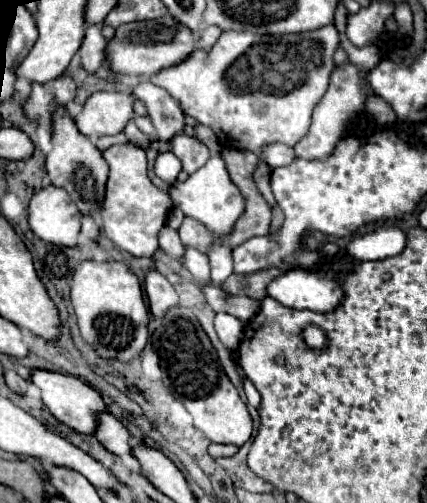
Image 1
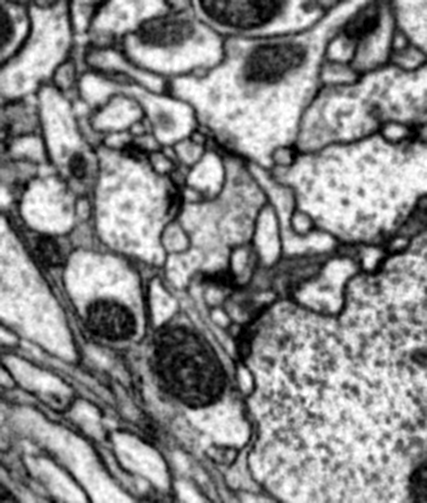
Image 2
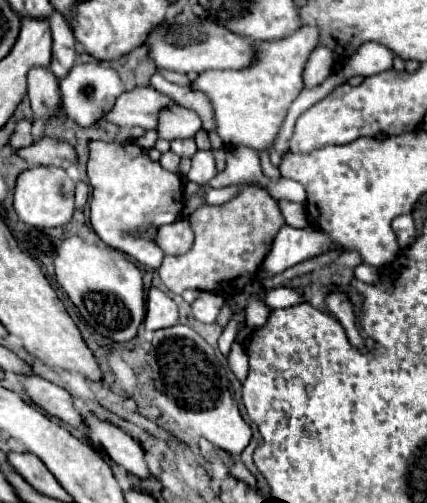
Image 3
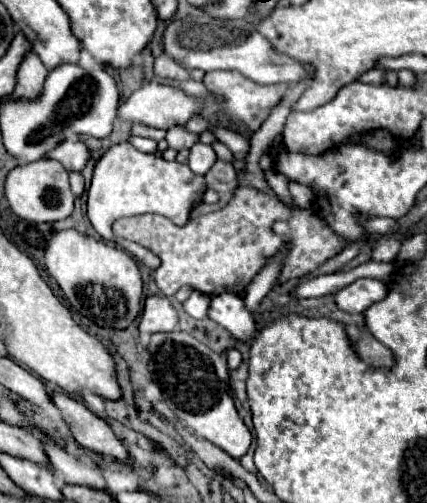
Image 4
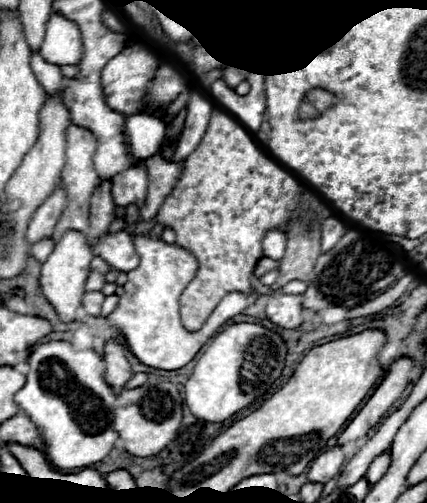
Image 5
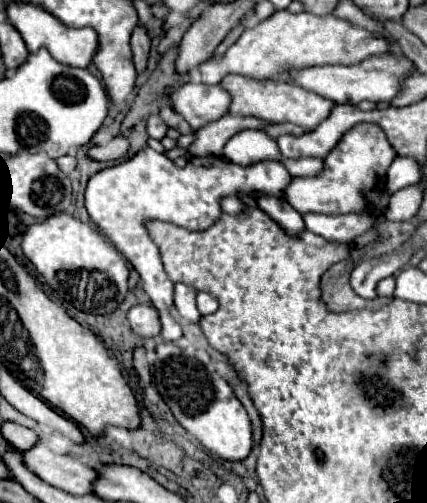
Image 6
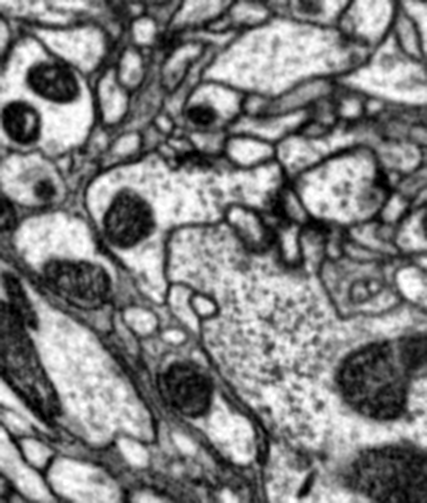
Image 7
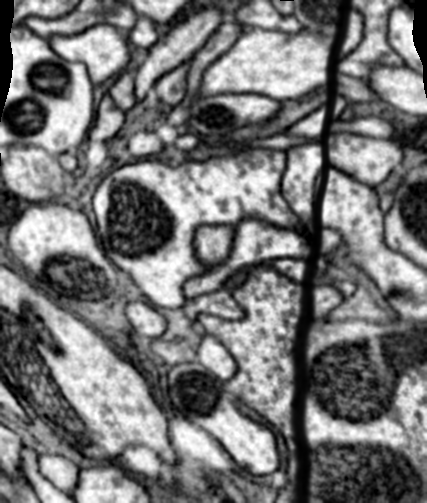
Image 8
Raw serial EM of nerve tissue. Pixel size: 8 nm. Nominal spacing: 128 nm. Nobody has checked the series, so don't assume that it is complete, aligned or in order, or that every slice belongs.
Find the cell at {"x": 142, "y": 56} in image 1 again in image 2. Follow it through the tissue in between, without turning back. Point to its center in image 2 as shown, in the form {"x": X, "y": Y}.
{"x": 174, "y": 45}

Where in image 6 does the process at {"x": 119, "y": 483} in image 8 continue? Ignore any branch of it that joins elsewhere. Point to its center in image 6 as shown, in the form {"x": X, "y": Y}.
{"x": 69, "y": 474}

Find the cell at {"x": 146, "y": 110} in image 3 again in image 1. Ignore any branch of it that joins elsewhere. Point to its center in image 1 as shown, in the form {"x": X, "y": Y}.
{"x": 106, "y": 113}

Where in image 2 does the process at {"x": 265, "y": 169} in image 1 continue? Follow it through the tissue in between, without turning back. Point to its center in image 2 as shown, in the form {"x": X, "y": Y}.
{"x": 267, "y": 243}

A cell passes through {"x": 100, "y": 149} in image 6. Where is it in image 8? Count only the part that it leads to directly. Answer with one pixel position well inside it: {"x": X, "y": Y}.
{"x": 142, "y": 145}

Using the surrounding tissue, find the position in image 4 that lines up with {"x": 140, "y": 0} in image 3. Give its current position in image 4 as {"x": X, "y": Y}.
{"x": 140, "y": 0}

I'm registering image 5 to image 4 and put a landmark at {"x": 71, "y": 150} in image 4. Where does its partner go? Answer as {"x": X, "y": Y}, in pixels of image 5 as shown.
{"x": 112, "y": 383}

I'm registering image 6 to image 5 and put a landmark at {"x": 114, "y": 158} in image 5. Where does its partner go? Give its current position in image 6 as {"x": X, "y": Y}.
{"x": 294, "y": 141}

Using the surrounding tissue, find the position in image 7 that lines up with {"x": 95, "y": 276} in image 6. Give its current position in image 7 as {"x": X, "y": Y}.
{"x": 95, "y": 276}

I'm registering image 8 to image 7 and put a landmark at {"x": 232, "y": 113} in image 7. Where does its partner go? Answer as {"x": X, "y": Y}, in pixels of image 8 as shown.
{"x": 240, "y": 114}

